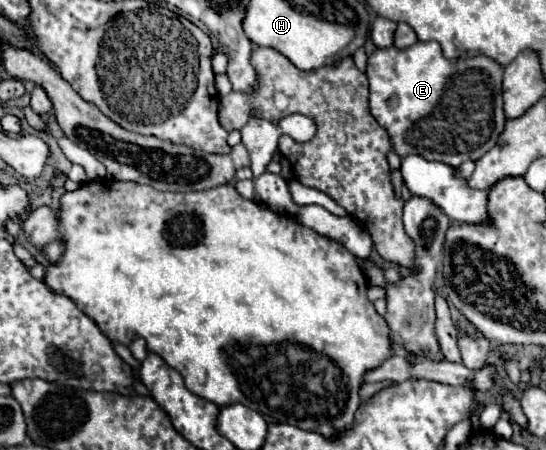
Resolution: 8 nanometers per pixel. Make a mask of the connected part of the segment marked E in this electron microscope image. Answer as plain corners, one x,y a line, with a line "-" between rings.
436,41
416,43
412,49
376,49
368,57
368,83
370,83
370,109
380,127
390,135
392,147
400,157
420,155
428,161
438,161
458,167
464,161
478,161
492,145
496,145
504,129
504,111
500,97
502,65
480,55
474,59
446,59

